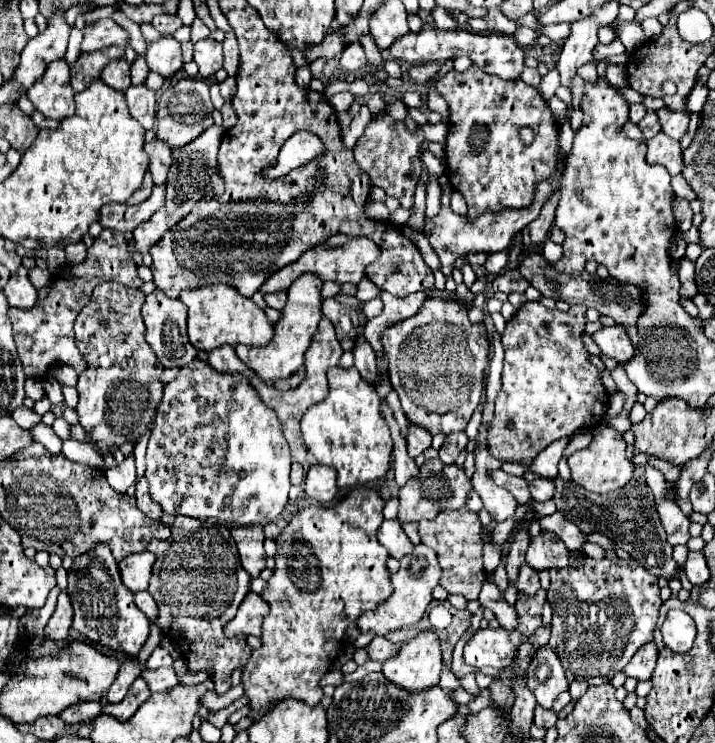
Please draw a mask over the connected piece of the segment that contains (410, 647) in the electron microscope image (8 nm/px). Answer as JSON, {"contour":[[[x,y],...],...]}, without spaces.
{"contour":[[[420,634],[402,650],[384,662],[384,676],[408,692],[422,692],[438,684],[442,672],[442,654],[436,634]]]}

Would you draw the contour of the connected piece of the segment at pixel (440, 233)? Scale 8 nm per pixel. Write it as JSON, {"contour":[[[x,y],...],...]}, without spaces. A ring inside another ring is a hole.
{"contour":[[[562,122],[560,124],[560,146],[564,150],[564,160],[562,160],[562,166],[558,168],[558,178],[554,180],[544,180],[536,186],[536,196],[534,196],[534,202],[528,206],[528,208],[522,208],[522,210],[502,210],[502,214],[482,214],[480,218],[476,218],[474,222],[466,216],[458,216],[452,212],[450,208],[450,192],[452,188],[444,188],[442,190],[442,210],[440,214],[434,218],[434,220],[428,220],[426,226],[424,226],[424,234],[428,236],[428,240],[434,248],[440,262],[442,262],[442,272],[446,276],[452,276],[453,264],[456,258],[464,256],[464,254],[472,254],[472,252],[500,252],[500,250],[506,250],[510,246],[510,240],[524,228],[528,226],[532,220],[538,218],[544,202],[560,190],[560,184],[562,184],[562,174],[564,174],[564,168],[566,168],[566,158],[568,158],[568,152],[572,148],[572,140],[574,140],[574,130],[570,128],[570,122]]]}

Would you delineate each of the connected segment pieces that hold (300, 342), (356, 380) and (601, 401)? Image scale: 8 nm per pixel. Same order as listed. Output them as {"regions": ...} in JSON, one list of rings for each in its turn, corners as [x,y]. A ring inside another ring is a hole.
{"regions":[[[[302,274],[302,278],[294,280],[290,286],[290,296],[288,302],[282,310],[280,320],[274,324],[274,336],[268,346],[264,348],[250,348],[250,346],[236,346],[236,356],[250,368],[254,370],[264,382],[276,382],[280,378],[288,378],[294,374],[304,364],[304,354],[310,346],[310,340],[318,328],[318,322],[322,318],[322,300],[320,300],[320,288],[322,282],[316,278],[310,278],[310,274]]],[[[330,368],[328,370],[328,396],[310,406],[302,416],[302,438],[308,450],[314,454],[318,464],[332,466],[338,472],[338,486],[352,488],[356,484],[366,484],[380,480],[388,474],[392,442],[386,422],[378,416],[378,394],[362,382],[358,370],[352,368]]],[[[526,302],[506,324],[502,334],[504,370],[502,390],[496,398],[494,420],[488,428],[488,448],[498,460],[530,464],[554,440],[576,434],[580,428],[592,428],[606,416],[608,394],[600,378],[600,370],[590,364],[590,354],[584,348],[582,336],[586,326],[586,306],[575,304],[567,312],[548,310],[540,302]]]]}

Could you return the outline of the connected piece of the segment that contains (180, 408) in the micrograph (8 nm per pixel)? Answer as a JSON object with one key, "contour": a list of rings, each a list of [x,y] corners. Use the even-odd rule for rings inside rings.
{"contour":[[[196,360],[194,364],[196,364],[194,370],[190,370],[190,366],[186,366],[180,370],[176,380],[166,384],[162,404],[158,406],[154,430],[152,430],[152,436],[148,442],[148,452],[146,452],[146,480],[150,484],[152,502],[156,502],[162,508],[162,512],[166,512],[170,516],[190,516],[190,518],[198,518],[198,520],[214,518],[218,522],[228,522],[232,526],[248,526],[248,524],[264,526],[268,522],[274,522],[282,514],[282,510],[288,502],[288,490],[290,490],[290,450],[282,436],[282,428],[280,428],[276,414],[262,404],[256,390],[240,374],[218,374],[212,366],[208,366],[200,360]]]}

